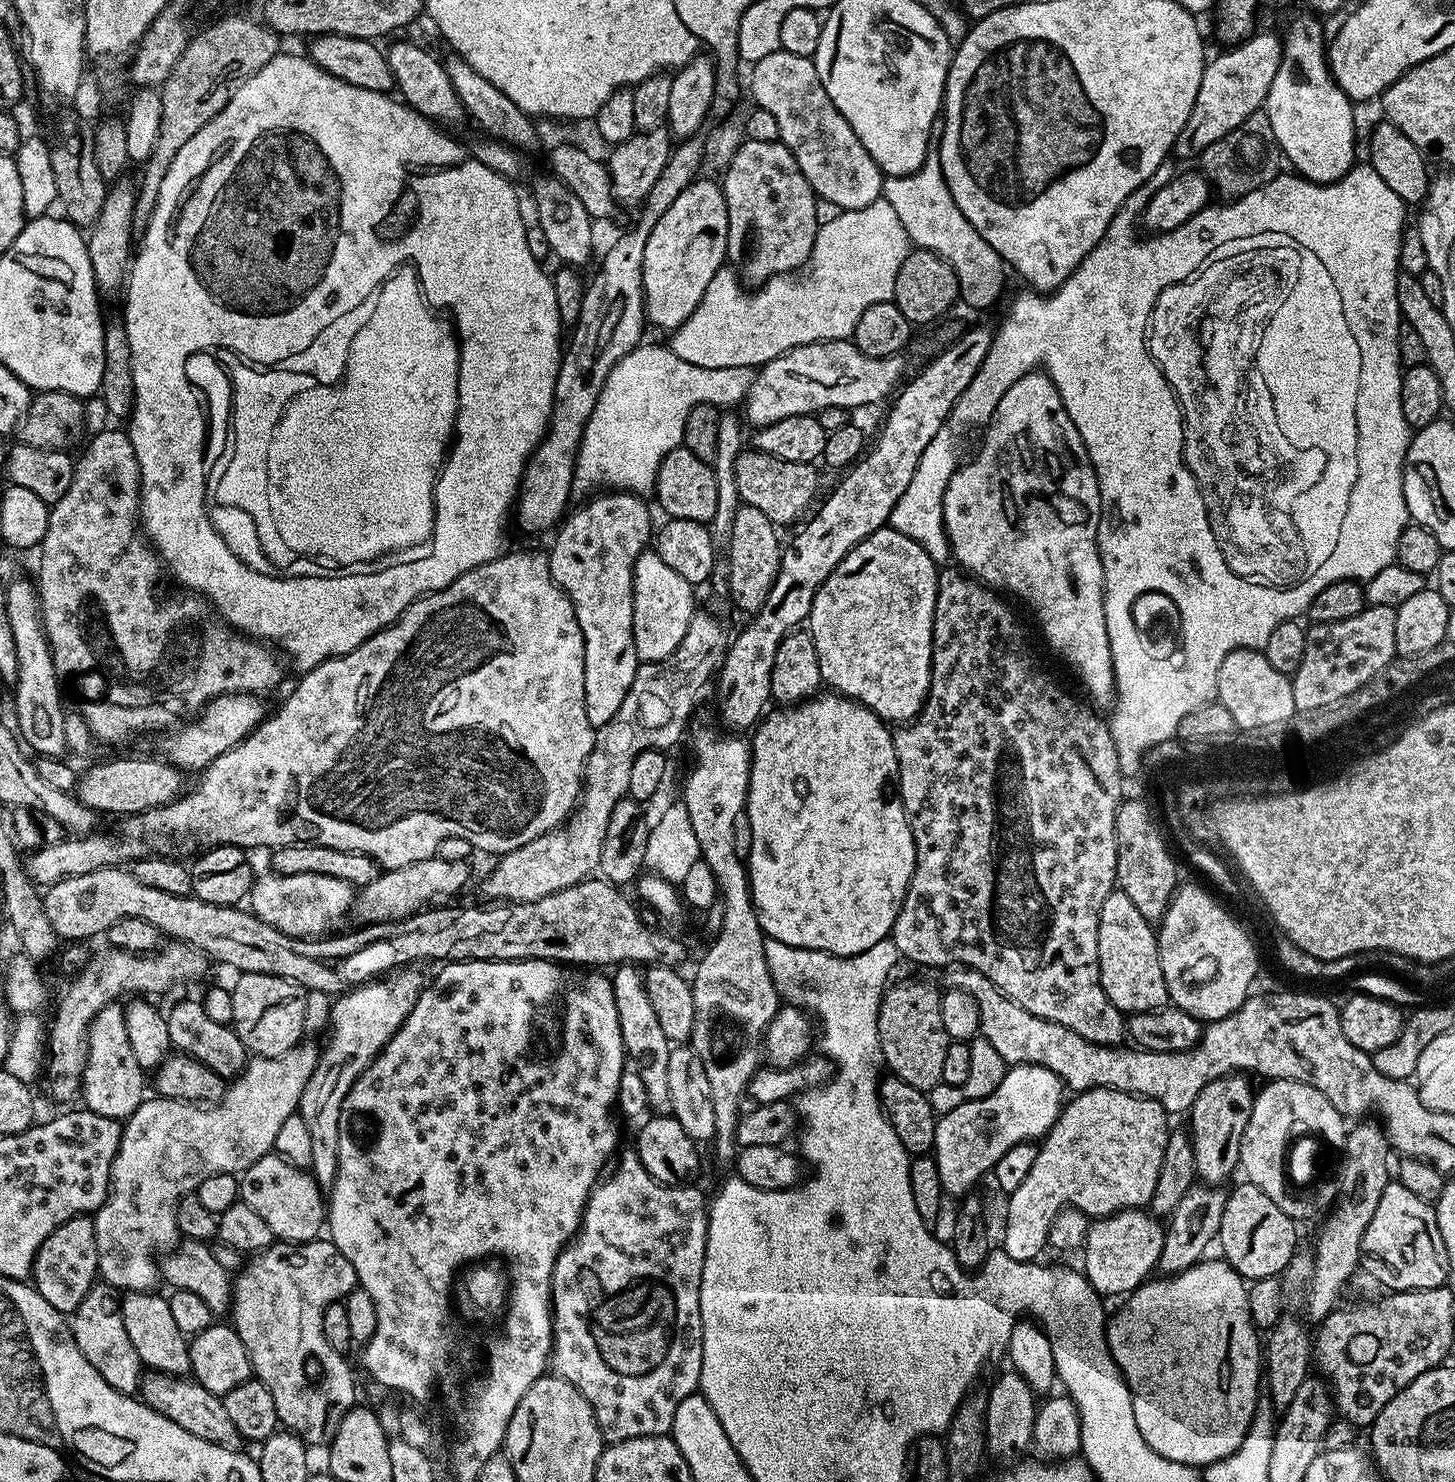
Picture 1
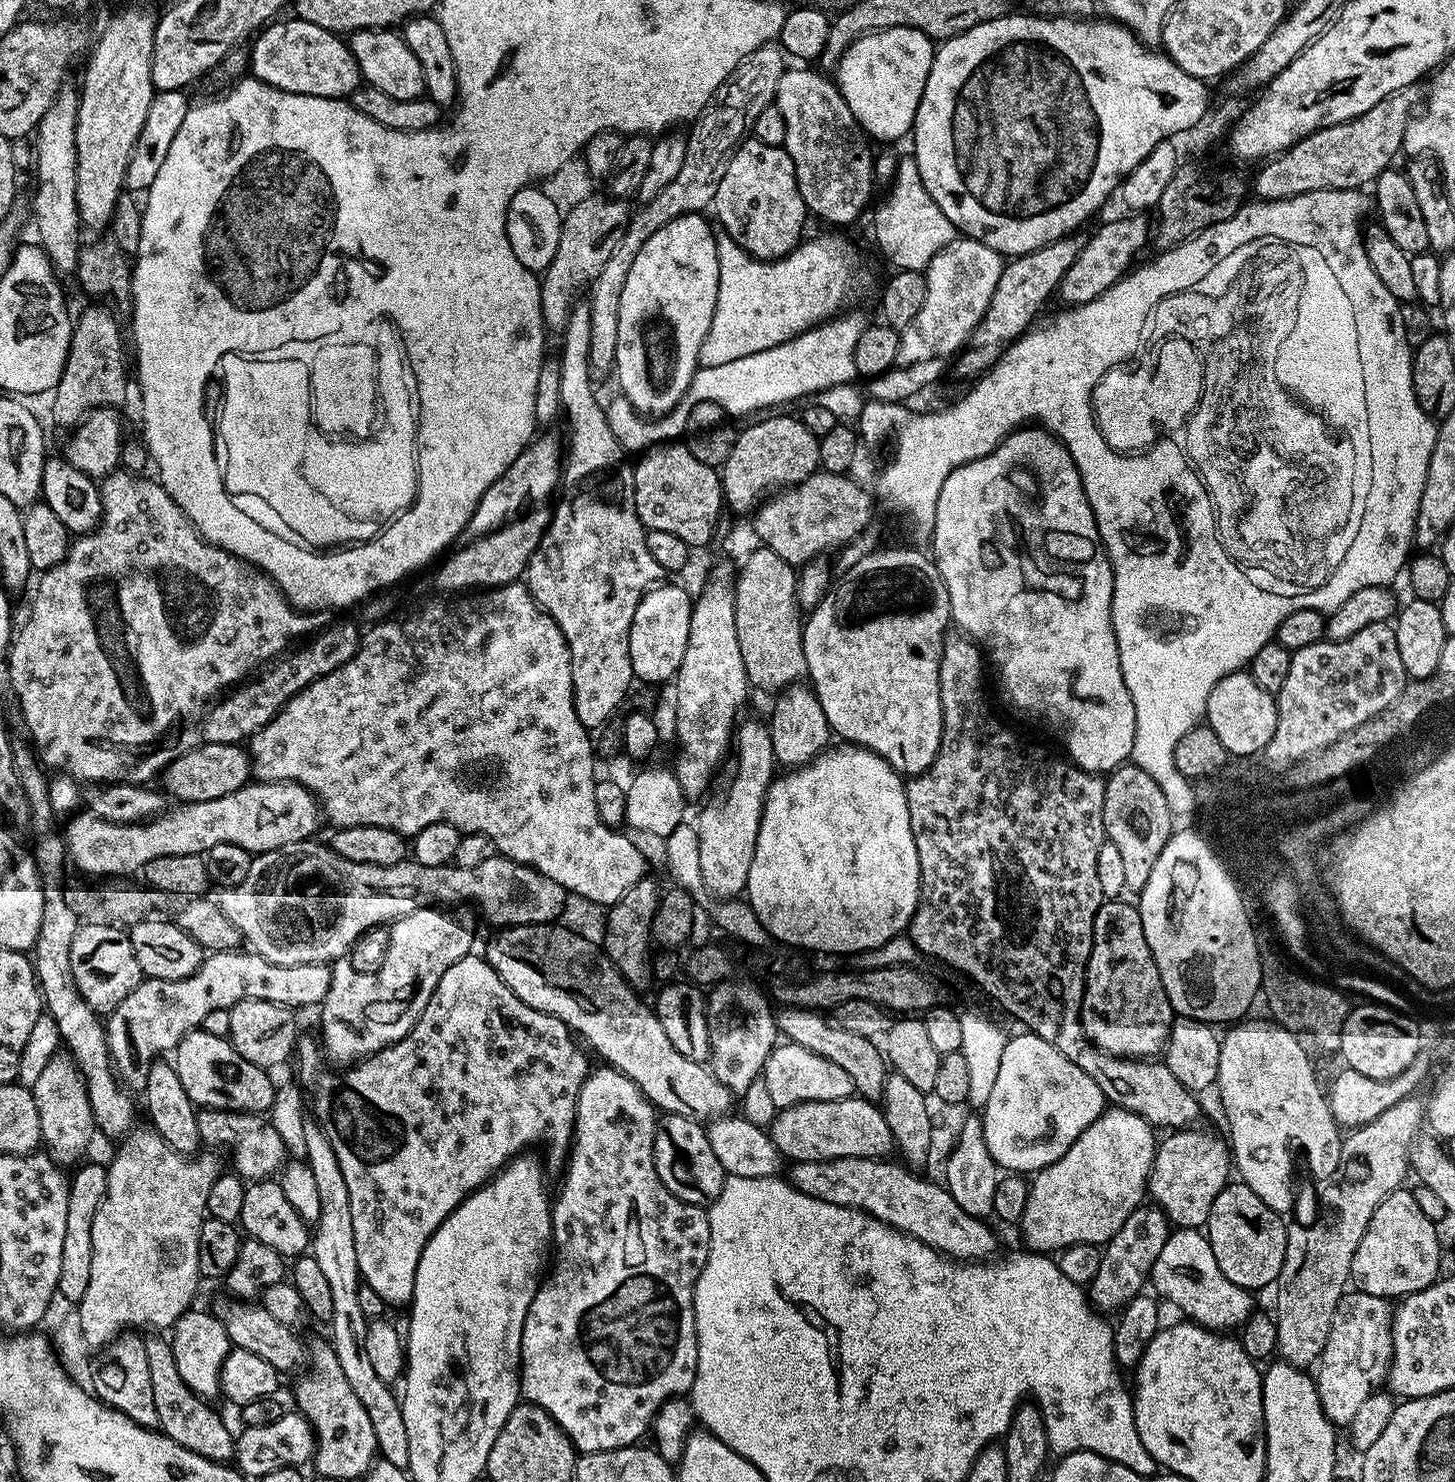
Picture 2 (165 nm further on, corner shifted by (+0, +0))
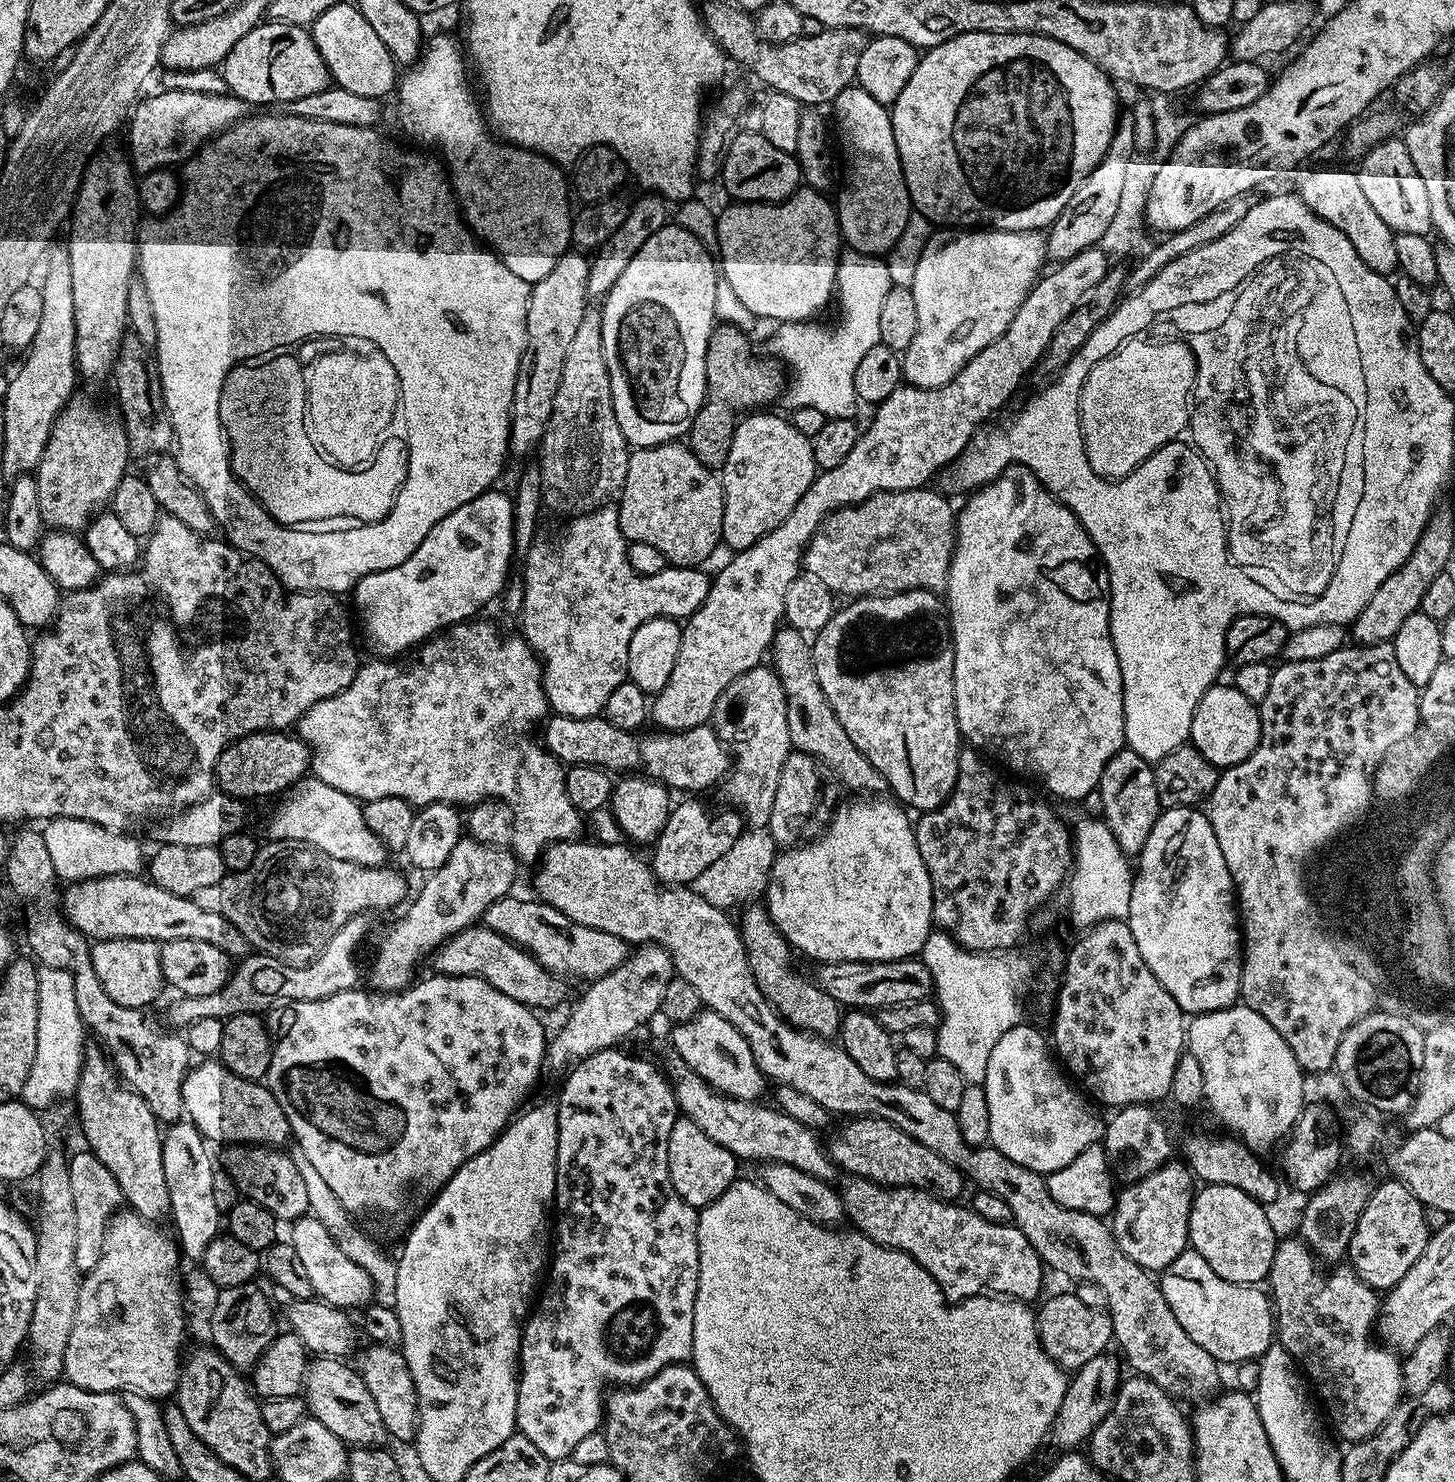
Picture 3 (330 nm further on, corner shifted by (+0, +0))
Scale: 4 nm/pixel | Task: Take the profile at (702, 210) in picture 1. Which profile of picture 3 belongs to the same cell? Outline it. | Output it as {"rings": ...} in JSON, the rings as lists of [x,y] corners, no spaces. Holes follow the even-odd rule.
{"rings":[[[669,223],[662,230],[658,230],[650,238],[646,238],[642,250],[630,258],[630,266],[614,282],[614,286],[608,291],[607,296],[602,300],[602,350],[606,354],[606,370],[610,374],[610,394],[614,402],[614,414],[618,418],[618,426],[622,430],[625,440],[629,445],[637,448],[649,448],[655,444],[667,444],[683,437],[687,433],[688,427],[694,422],[698,410],[702,407],[708,391],[709,377],[706,374],[706,350],[708,349],[708,339],[712,337],[712,330],[717,323],[716,318],[716,282],[718,279],[718,264],[713,253],[704,248],[694,234],[690,234],[679,224]]]}

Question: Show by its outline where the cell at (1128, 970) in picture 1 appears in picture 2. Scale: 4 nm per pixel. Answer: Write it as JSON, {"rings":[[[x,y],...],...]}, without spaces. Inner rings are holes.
{"rings":[[[1105,899],[1094,918],[1088,977],[1084,980],[1084,997],[1080,1011],[1084,1037],[1098,1050],[1115,1056],[1126,1056],[1133,1060],[1156,1058],[1168,1045],[1173,1019],[1172,1003],[1162,986],[1154,954],[1150,954],[1150,945],[1146,943],[1146,933],[1142,930],[1139,907],[1135,903],[1127,904],[1124,900]]]}

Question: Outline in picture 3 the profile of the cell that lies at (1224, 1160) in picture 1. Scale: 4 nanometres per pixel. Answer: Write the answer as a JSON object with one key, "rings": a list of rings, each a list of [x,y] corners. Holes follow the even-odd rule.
{"rings":[[[1176,1163],[1163,1164],[1158,1170],[1154,1170],[1154,1174],[1142,1178],[1137,1184],[1121,1187],[1116,1198],[1116,1207],[1110,1213],[1110,1227],[1122,1254],[1126,1254],[1126,1258],[1138,1262],[1138,1266],[1153,1274],[1162,1273],[1189,1247],[1188,1223],[1194,1195],[1194,1177],[1183,1163]]]}

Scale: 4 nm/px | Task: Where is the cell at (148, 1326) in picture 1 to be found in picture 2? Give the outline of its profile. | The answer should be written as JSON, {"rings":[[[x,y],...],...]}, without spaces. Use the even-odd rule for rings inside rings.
{"rings":[[[152,1334],[144,1340],[146,1346],[146,1363],[150,1366],[150,1382],[154,1389],[154,1406],[158,1410],[158,1428],[169,1436],[178,1446],[202,1454],[202,1458],[217,1462],[228,1462],[236,1455],[234,1432],[224,1425],[224,1420],[212,1409],[213,1405],[203,1400],[178,1375],[178,1366],[174,1362],[174,1350],[163,1335]]]}

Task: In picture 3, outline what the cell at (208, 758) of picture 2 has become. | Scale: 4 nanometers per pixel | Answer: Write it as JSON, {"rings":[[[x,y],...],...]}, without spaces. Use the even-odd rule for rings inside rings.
{"rings":[[[284,730],[251,732],[224,749],[216,763],[216,784],[219,791],[245,802],[253,802],[259,796],[279,797],[287,793],[292,785],[305,779],[309,768],[310,753],[299,735]]]}

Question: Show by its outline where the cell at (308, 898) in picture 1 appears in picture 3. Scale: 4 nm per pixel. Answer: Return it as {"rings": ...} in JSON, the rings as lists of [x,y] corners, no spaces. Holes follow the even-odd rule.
{"rings":[[[274,840],[261,847],[258,858],[254,858],[254,866],[241,872],[228,872],[222,882],[213,882],[211,886],[198,890],[194,899],[202,910],[222,914],[226,922],[234,922],[257,953],[273,956],[284,964],[300,968],[316,959],[324,951],[326,942],[330,942],[330,938],[334,938],[334,934],[338,934],[350,918],[380,912],[395,904],[403,905],[409,896],[407,878],[395,872],[392,866],[371,868],[354,862],[342,862],[342,858],[330,858],[330,854],[309,844]]]}

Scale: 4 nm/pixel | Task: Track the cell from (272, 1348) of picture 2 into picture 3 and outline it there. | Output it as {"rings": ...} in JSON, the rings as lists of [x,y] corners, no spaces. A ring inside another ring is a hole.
{"rings":[[[321,1356],[313,1359],[308,1366],[308,1372],[304,1375],[304,1387],[302,1389],[303,1399],[306,1401],[307,1411],[311,1419],[322,1422],[330,1434],[334,1434],[345,1446],[352,1448],[375,1448],[389,1443],[390,1437],[386,1426],[382,1426],[382,1417],[378,1414],[378,1405],[374,1403],[374,1397],[370,1395],[370,1390],[366,1390],[366,1382],[362,1382],[359,1371],[352,1368],[343,1359],[335,1356]]]}

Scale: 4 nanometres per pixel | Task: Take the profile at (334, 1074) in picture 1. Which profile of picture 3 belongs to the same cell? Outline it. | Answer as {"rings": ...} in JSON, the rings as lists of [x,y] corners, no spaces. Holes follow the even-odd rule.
{"rings":[[[461,838],[450,858],[446,858],[438,870],[427,873],[425,880],[428,881],[407,905],[408,916],[389,926],[380,944],[380,953],[372,964],[371,987],[381,992],[399,992],[409,987],[414,980],[412,971],[423,956],[424,959],[431,957],[441,944],[463,928],[479,925],[486,910],[513,891],[516,868],[518,861],[508,848],[495,848],[471,838]]]}

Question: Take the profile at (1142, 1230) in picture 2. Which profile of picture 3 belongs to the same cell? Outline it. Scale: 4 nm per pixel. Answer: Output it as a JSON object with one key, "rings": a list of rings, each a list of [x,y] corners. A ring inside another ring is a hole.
{"rings":[[[1052,1296],[1038,1308],[1036,1329],[1040,1335],[1040,1345],[1045,1354],[1065,1370],[1075,1370],[1086,1366],[1090,1358],[1105,1355],[1107,1344],[1113,1343],[1112,1318],[1105,1309],[1069,1302],[1064,1304],[1060,1296]]]}

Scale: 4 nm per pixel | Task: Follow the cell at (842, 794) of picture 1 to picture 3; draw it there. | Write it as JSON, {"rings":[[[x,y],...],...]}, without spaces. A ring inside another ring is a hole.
{"rings":[[[856,798],[853,804],[841,803],[832,815],[827,828],[816,837],[797,847],[781,851],[773,862],[772,874],[766,891],[766,907],[774,926],[792,945],[797,953],[805,952],[815,962],[831,962],[834,960],[907,960],[915,957],[924,949],[924,943],[934,930],[932,922],[932,883],[926,870],[926,862],[922,862],[922,854],[918,850],[916,829],[913,821],[908,821],[909,813],[899,803],[888,798]]]}

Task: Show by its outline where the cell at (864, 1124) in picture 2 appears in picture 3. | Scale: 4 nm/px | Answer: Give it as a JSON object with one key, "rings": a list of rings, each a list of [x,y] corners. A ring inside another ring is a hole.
{"rings":[[[877,1116],[848,1118],[843,1123],[832,1137],[827,1137],[826,1147],[837,1169],[844,1171],[845,1168],[849,1177],[872,1180],[889,1188],[917,1188],[949,1202],[961,1199],[966,1185],[964,1173],[950,1166],[946,1158],[938,1158],[934,1150],[926,1150],[922,1142],[898,1126]]]}

